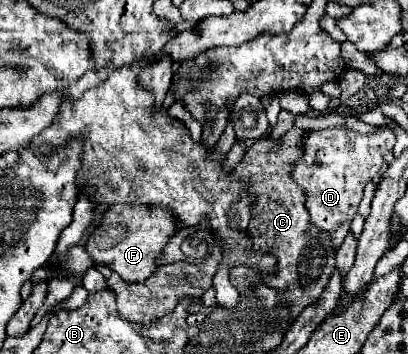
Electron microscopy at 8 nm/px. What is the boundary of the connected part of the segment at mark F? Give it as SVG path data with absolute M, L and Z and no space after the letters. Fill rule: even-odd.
M114 205L108 207L98 227L88 237L84 249L94 265L106 265L128 283L146 281L156 267L158 255L164 251L170 237L178 229L174 215L164 207L142 207L142 205Z

